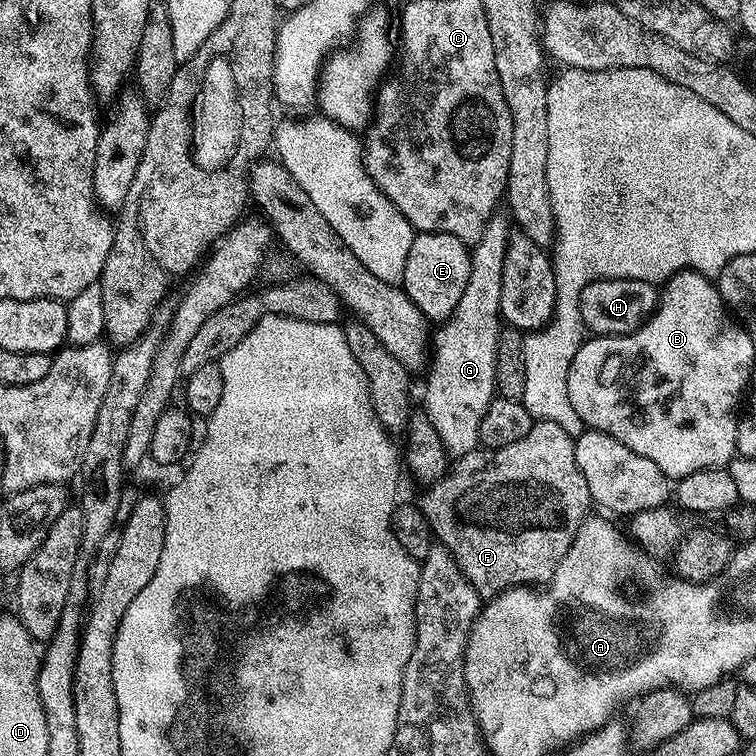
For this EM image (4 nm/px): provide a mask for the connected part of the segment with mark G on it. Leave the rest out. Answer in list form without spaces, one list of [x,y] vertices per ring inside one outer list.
[[[493,216],[482,238],[471,245],[470,282],[466,282],[466,294],[462,294],[462,302],[458,302],[452,317],[443,321],[437,327],[440,329],[434,332],[432,370],[424,388],[422,408],[452,458],[477,451],[482,418],[486,418],[486,410],[497,395],[496,351],[502,327],[502,266],[510,235],[509,221],[504,221],[502,216]]]

